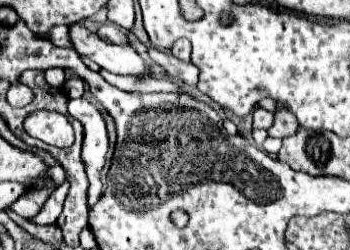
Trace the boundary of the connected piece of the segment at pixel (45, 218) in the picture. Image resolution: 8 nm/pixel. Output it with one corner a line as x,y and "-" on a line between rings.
65,180
64,183
49,196
49,199
47,199
39,214
30,220
38,225
56,223
57,218
62,212
69,186
69,182

